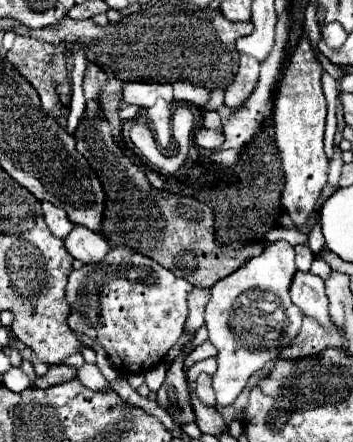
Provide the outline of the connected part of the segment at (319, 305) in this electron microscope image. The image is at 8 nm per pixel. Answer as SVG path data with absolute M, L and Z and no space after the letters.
M295 272L291 286L289 286L289 294L295 306L299 306L299 310L303 312L303 316L313 318L315 322L319 322L321 326L329 326L329 300L325 294L325 286L323 280L311 272Z

